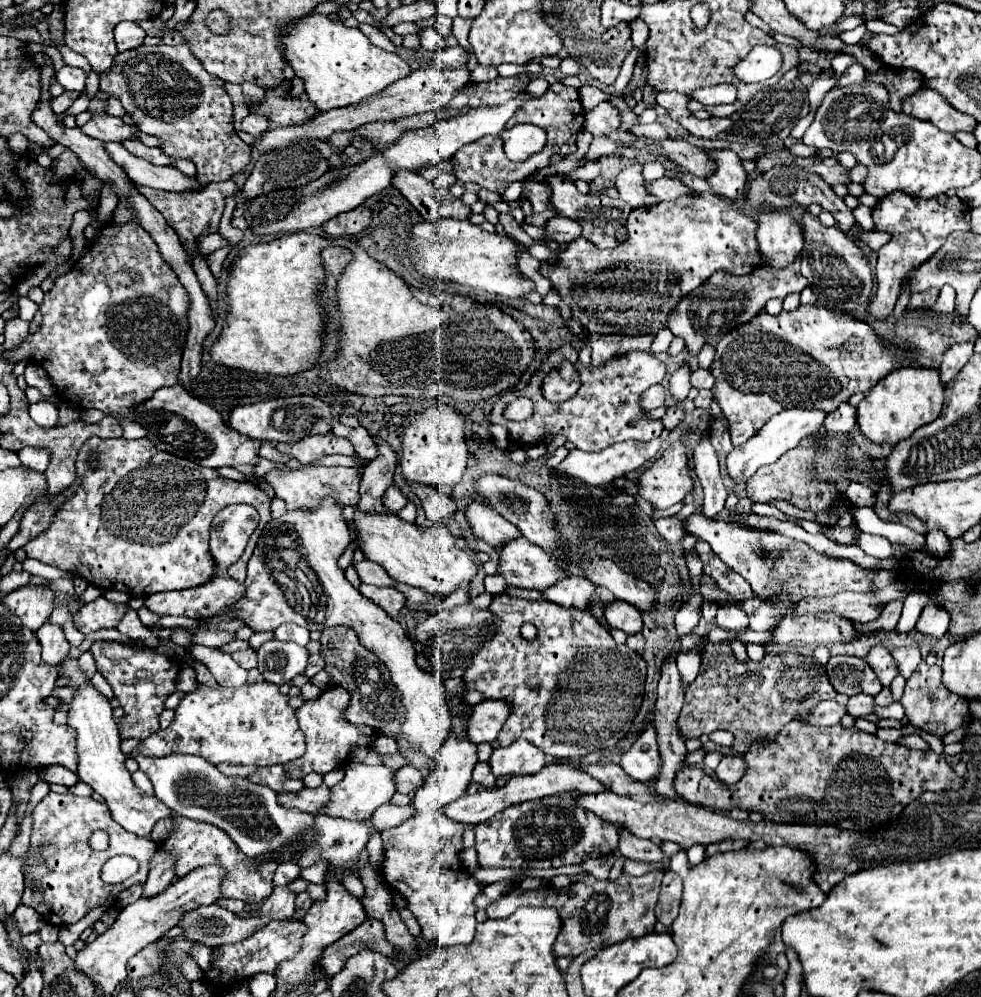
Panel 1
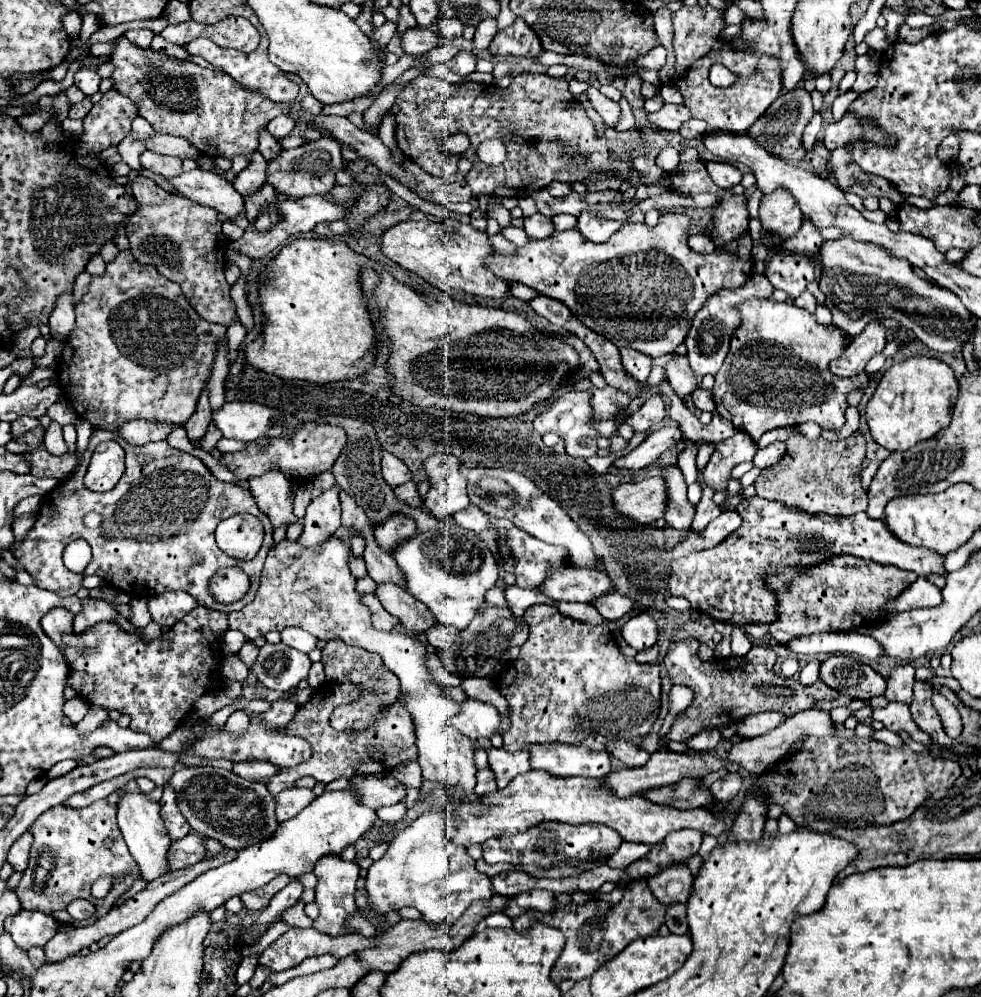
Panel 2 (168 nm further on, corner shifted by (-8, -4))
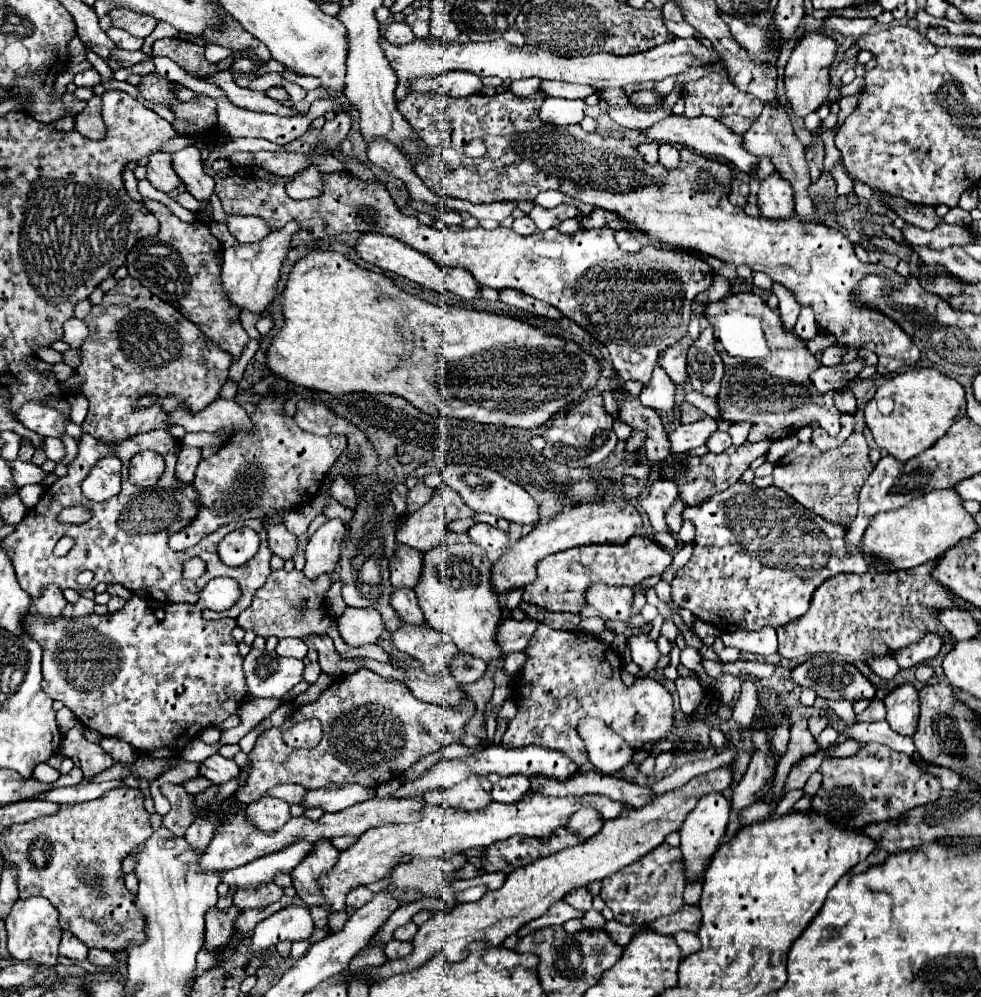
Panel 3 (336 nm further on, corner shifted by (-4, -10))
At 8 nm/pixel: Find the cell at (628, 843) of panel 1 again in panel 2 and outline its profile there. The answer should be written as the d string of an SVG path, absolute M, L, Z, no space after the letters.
M674 865L654 877L648 879L648 887L654 893L654 897L664 905L686 905L688 897L692 893L692 873L684 865Z

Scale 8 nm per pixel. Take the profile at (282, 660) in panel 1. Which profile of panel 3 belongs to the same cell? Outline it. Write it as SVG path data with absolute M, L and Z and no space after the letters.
M252 649L244 657L248 693L254 697L282 697L302 681L304 663L282 657L276 651Z

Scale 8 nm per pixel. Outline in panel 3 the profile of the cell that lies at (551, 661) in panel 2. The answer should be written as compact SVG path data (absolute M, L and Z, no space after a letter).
M540 623L524 653L526 663L512 681L512 699L518 713L502 737L504 747L540 745L560 749L582 767L588 761L586 745L578 735L578 723L584 717L602 719L634 749L646 741L658 741L670 731L674 723L672 695L652 677L634 679L632 685L624 685L618 671L618 653L596 635L556 631Z

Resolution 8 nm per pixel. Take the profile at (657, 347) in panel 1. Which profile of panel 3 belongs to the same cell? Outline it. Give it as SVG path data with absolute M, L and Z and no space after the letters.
M660 367L654 369L652 379L644 385L640 401L646 407L658 407L662 411L672 411L676 407L676 387Z

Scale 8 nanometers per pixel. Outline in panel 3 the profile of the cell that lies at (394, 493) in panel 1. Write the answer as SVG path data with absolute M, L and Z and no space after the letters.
M420 481L414 489L410 489L410 491L408 491L408 497L406 497L408 513L418 511L418 509L420 509L428 499L430 499L430 495L432 495L432 489L430 489L430 487L426 487L422 481Z

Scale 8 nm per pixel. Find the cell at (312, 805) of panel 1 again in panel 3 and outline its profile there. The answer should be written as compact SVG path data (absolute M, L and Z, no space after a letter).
M262 797L260 801L254 801L248 805L248 815L252 815L252 821L262 831L276 831L292 817L290 803L276 797Z

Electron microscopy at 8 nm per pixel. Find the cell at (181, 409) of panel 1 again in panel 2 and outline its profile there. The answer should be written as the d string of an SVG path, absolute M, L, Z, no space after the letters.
M270 469L262 477L250 479L250 493L256 499L258 509L268 515L274 529L298 521L292 511L294 485L280 471Z

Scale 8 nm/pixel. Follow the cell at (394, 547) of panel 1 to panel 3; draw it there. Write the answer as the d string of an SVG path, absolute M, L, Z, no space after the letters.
M476 543L466 545L436 545L422 555L422 573L414 589L418 607L428 625L444 631L460 651L492 661L500 657L494 641L494 631L502 619L498 591L492 587L492 561Z

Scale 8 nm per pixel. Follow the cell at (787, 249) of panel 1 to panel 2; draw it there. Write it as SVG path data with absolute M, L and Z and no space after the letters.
M778 189L778 193L768 193L760 201L760 223L766 231L788 239L802 225L802 213L796 199L788 189Z

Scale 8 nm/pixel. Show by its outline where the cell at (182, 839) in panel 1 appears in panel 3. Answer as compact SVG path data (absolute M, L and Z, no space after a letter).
M268 885L268 887L258 887L258 889L238 889L233 896L233 904L239 909L262 909L268 907L284 895L284 889L278 885Z

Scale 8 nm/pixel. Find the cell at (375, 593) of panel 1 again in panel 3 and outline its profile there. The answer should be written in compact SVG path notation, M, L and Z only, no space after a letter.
M346 607L346 611L340 617L338 631L348 645L376 643L380 633L384 631L384 621L378 611Z

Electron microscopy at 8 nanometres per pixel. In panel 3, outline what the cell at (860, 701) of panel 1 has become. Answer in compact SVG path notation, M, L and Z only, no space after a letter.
M826 727L818 737L816 737L816 741L820 743L820 745L824 745L824 747L830 747L832 743L836 743L836 739L838 739L840 735L838 735L838 731L836 729L832 729L832 727Z

